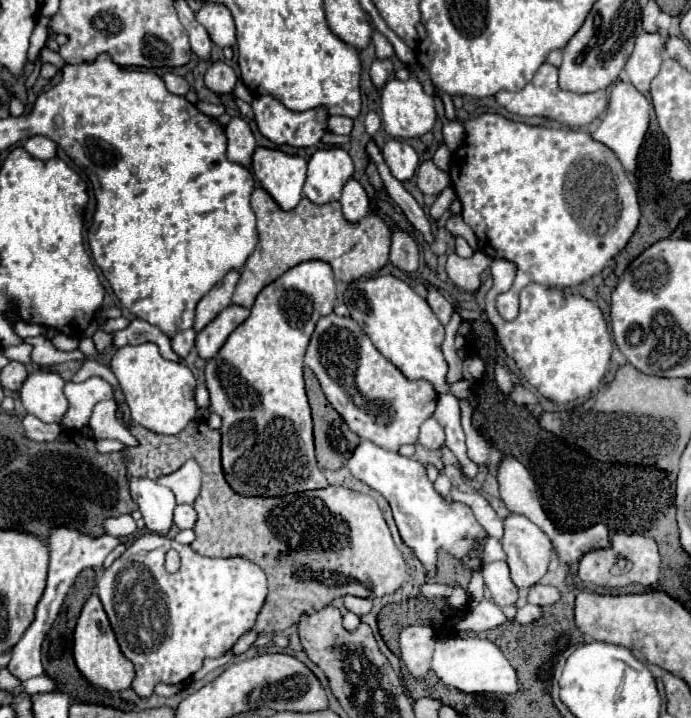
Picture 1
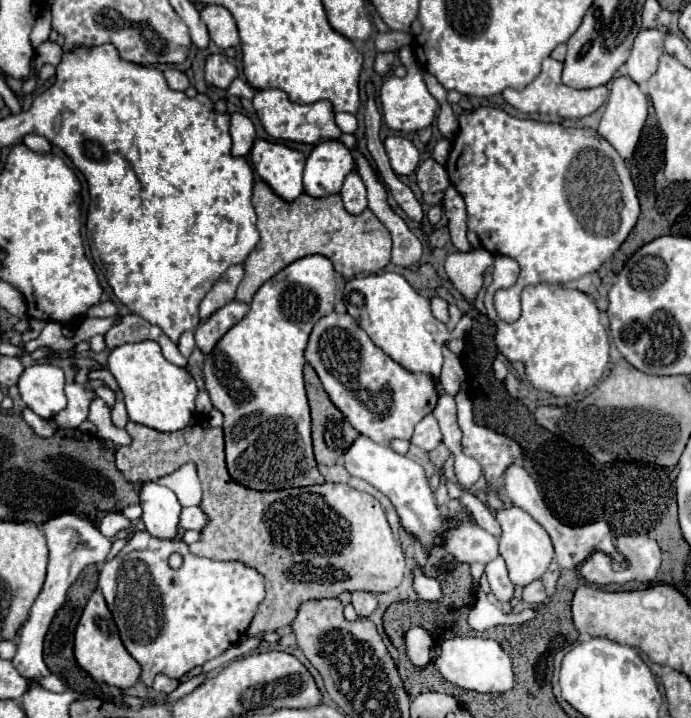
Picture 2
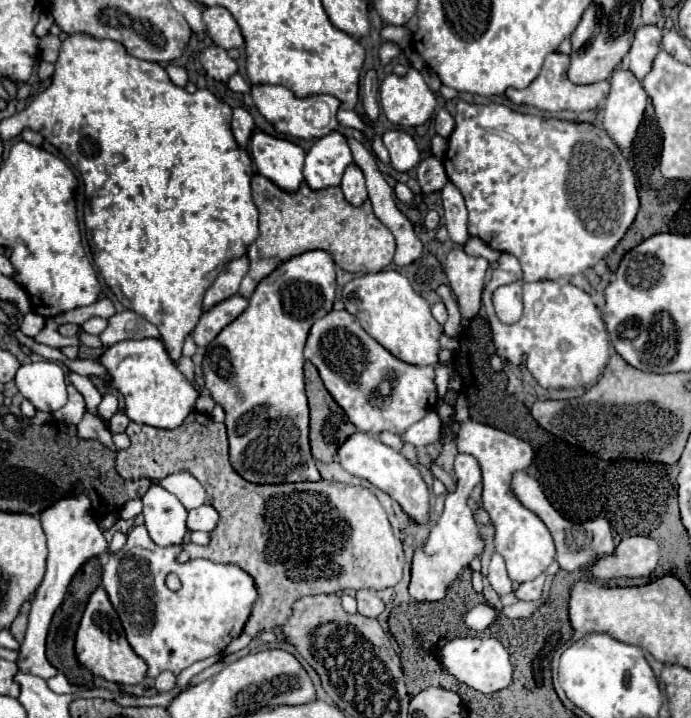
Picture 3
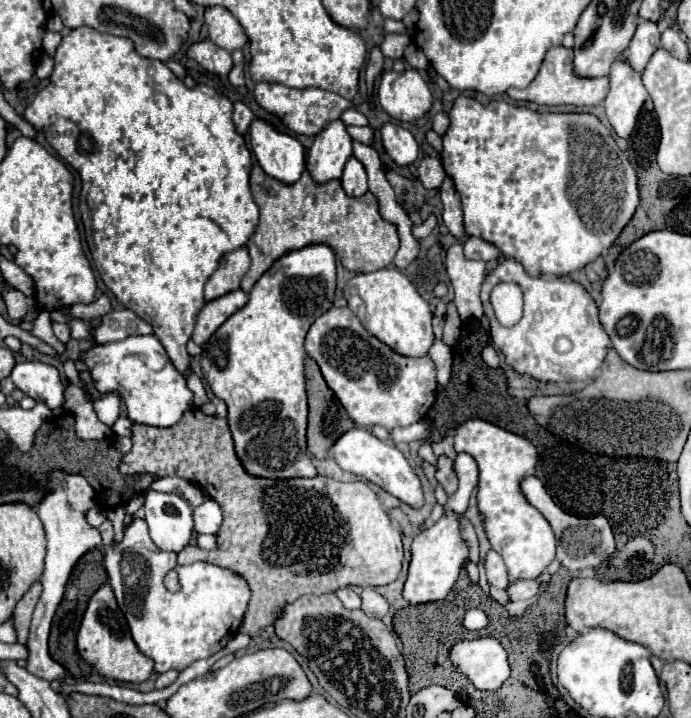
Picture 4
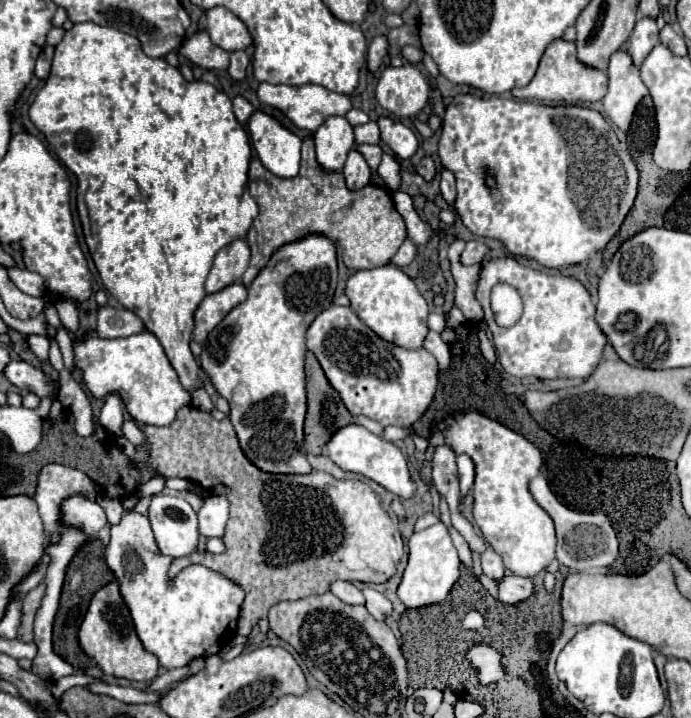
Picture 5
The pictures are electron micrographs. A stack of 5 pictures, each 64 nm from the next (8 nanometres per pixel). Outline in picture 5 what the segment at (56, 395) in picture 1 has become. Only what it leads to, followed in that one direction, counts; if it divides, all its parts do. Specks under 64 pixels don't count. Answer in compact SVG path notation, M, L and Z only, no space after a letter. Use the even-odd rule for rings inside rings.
M10 360L4 368L4 376L20 390L36 392L40 398L50 396L54 390L50 386L50 376L44 374L40 368L24 362L24 360Z

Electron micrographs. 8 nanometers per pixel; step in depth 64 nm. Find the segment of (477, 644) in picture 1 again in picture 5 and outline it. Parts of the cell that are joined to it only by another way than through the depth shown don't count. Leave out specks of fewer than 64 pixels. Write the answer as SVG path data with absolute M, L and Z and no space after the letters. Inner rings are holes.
M480 644L480 646L472 646L466 654L466 658L472 662L472 666L478 670L478 678L480 684L490 684L490 682L498 682L504 676L502 670L502 656L498 650L494 650L488 644Z

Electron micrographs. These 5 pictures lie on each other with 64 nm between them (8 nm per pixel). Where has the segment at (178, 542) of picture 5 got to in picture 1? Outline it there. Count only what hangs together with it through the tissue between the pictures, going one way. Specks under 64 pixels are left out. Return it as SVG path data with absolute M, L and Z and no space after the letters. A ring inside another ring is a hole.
M132 478L130 492L142 512L146 528L158 534L170 532L174 524L174 510L176 510L174 492L148 478Z

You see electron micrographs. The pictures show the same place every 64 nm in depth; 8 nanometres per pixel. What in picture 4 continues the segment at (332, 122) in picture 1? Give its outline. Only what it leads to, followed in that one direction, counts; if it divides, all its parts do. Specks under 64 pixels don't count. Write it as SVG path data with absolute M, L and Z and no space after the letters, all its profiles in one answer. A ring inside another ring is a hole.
M356 108L346 110L346 112L340 116L340 120L344 120L346 126L366 126L366 124L368 124L368 118L366 118L362 112L358 112Z

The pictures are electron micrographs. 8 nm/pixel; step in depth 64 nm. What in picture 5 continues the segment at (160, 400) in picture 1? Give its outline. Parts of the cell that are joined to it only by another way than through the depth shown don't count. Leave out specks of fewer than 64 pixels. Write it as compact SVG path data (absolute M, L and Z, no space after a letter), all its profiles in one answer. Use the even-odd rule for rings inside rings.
M88 330L82 340L74 342L74 366L82 370L82 380L94 398L118 394L138 424L168 426L178 408L190 404L190 394L180 386L174 368L152 332L106 340L100 338L96 330Z

